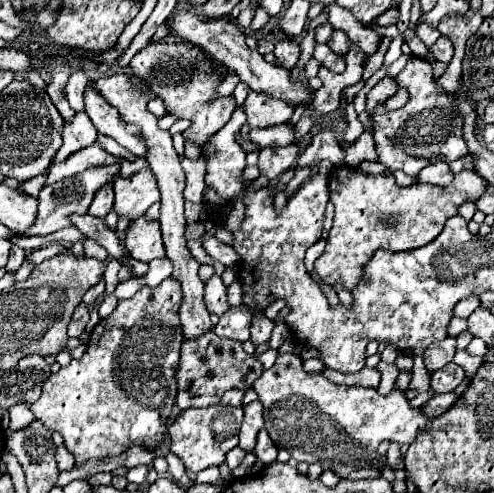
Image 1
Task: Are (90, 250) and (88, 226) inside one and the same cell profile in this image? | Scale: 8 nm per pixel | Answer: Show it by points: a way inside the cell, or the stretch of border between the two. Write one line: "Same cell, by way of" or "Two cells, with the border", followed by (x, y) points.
Two cells, with the border (87, 238), (99, 242), (99, 244), (101, 244), (101, 246), (103, 246), (103, 248), (105, 248), (105, 250), (107, 251), (109, 258)

